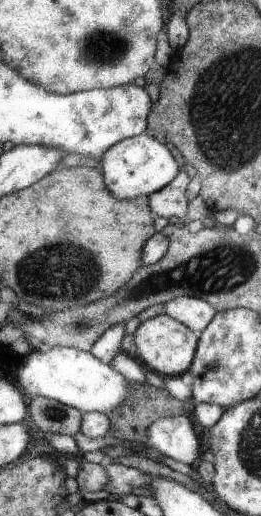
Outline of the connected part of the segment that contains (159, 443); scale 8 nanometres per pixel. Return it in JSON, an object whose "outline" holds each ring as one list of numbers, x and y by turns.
{"outline":[[186,415,160,417,146,429,145,445,158,455,192,467,202,453,202,443]]}

